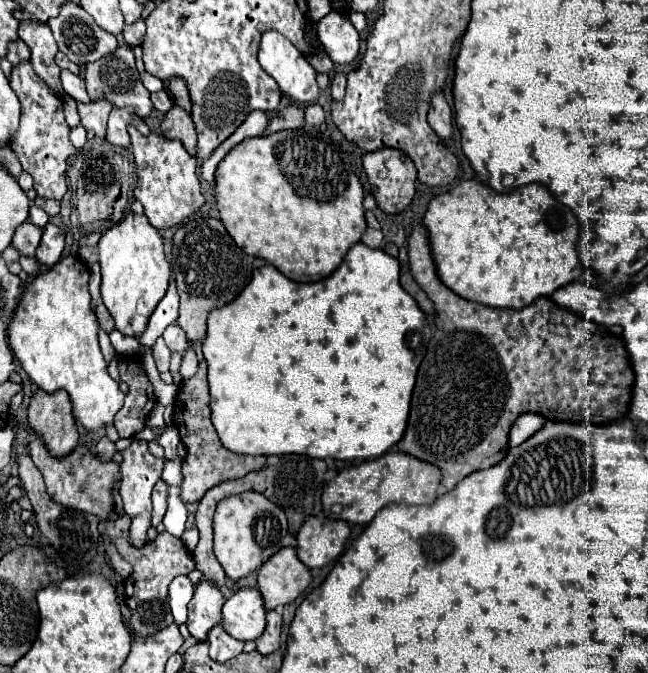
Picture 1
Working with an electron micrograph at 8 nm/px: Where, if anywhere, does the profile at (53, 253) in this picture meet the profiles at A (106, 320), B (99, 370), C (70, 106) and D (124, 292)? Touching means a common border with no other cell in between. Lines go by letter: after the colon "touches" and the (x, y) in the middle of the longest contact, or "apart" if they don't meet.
A: apart
B: touches (51, 266)
C: apart
D: apart

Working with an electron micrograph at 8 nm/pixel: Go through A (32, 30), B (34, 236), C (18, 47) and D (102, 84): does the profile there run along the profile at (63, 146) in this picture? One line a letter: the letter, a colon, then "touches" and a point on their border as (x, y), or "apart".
A: touches (43, 80)
B: apart
C: touches (21, 60)
D: apart

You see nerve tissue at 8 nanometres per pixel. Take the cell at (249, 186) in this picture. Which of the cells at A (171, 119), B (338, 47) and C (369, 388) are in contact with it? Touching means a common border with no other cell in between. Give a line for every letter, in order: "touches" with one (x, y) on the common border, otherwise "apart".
A: apart
B: apart
C: touches (313, 281)

